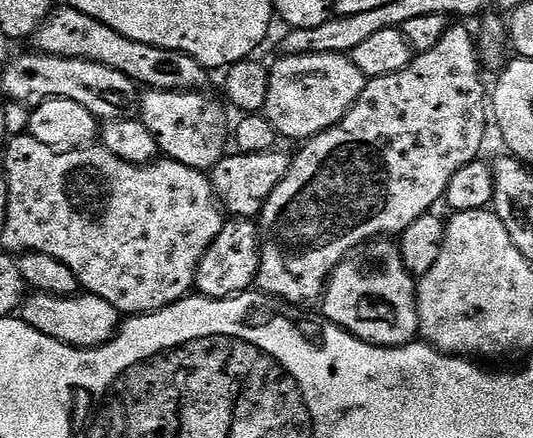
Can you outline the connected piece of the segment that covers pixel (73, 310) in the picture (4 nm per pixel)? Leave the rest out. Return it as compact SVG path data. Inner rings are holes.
M31 293L24 298L17 315L24 323L37 329L37 333L45 333L45 337L53 337L70 347L99 347L110 341L121 326L121 313L117 309L113 309L113 305L109 305L109 301L86 293L65 296Z

